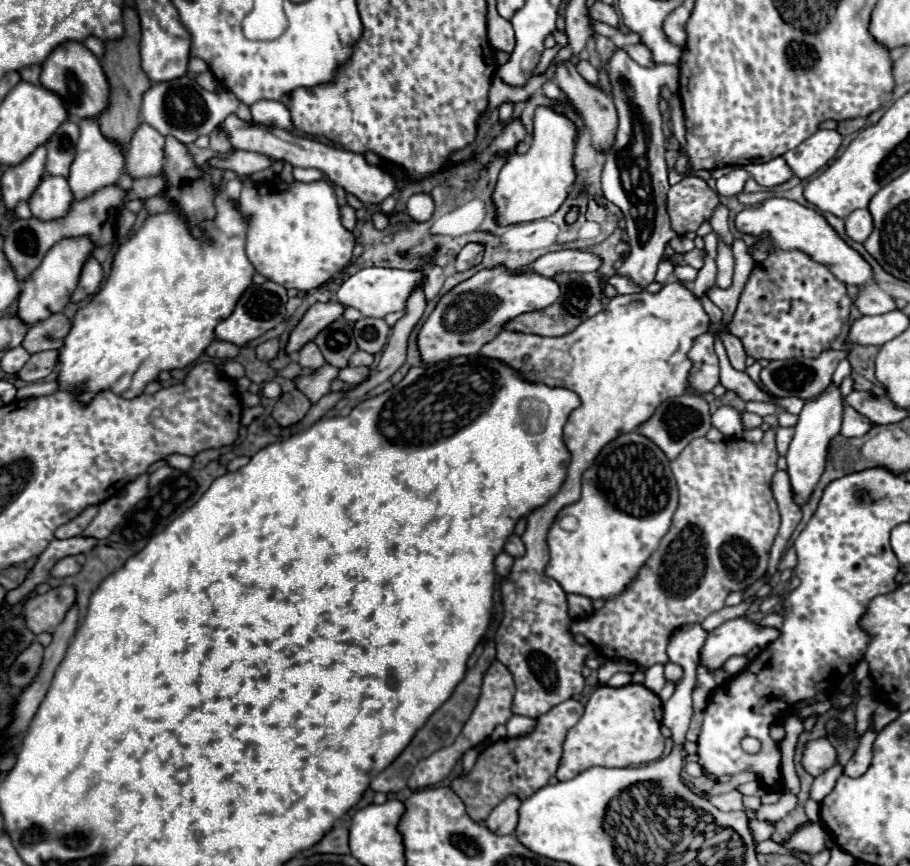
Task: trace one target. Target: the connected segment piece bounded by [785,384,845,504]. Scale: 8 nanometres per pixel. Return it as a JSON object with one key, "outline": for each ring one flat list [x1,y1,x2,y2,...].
{"outline":[[829,384,817,398,811,398,805,402,797,424,795,424,795,436,791,440,789,452,787,452,787,472,791,478,791,486,793,486,793,494,795,494,795,502,803,504,807,502,807,498,811,496,815,484,819,482,819,476,823,474,823,464,827,460,827,448,833,436,839,434,841,430,841,414,843,414,843,396,839,386]]}

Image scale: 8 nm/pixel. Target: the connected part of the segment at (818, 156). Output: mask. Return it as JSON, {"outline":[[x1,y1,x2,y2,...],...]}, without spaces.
{"outline":[[817,130,809,140,789,150,783,158,787,160,795,176,807,180,835,158,841,142,843,136,837,130]]}

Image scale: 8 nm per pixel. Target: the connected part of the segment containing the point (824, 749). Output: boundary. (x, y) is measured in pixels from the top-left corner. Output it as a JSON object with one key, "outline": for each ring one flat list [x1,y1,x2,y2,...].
{"outline":[[817,738,805,744,803,748,803,758,801,758,801,766,811,774,811,776,819,776,823,774,827,768,831,768,837,762,837,750,831,746,829,738]]}

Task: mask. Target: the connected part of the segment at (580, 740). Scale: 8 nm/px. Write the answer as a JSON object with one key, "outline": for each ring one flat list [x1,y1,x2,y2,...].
{"outline":[[625,684,621,688,599,686,587,706,581,720,567,732,563,742,563,756,557,768,557,780,571,780,591,766,625,768,659,760,663,756,665,738,661,734,663,704,655,692,643,684]]}

